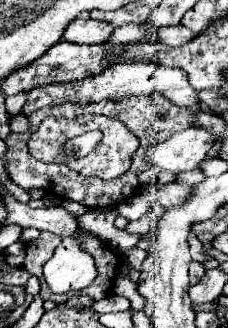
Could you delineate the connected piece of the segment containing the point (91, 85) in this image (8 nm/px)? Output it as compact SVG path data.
M118 63L118 65L108 67L104 73L94 75L94 77L86 77L82 81L52 83L52 85L28 91L28 101L20 109L20 115L28 117L28 115L32 115L34 111L38 111L46 105L50 107L50 105L60 105L60 103L66 103L66 101L86 105L86 103L104 101L104 99L126 99L130 95L148 95L148 93L154 93L154 91L162 93L168 101L172 101L174 105L180 105L180 107L190 107L192 109L194 105L198 105L198 95L186 79L185 71L154 65L154 63Z

